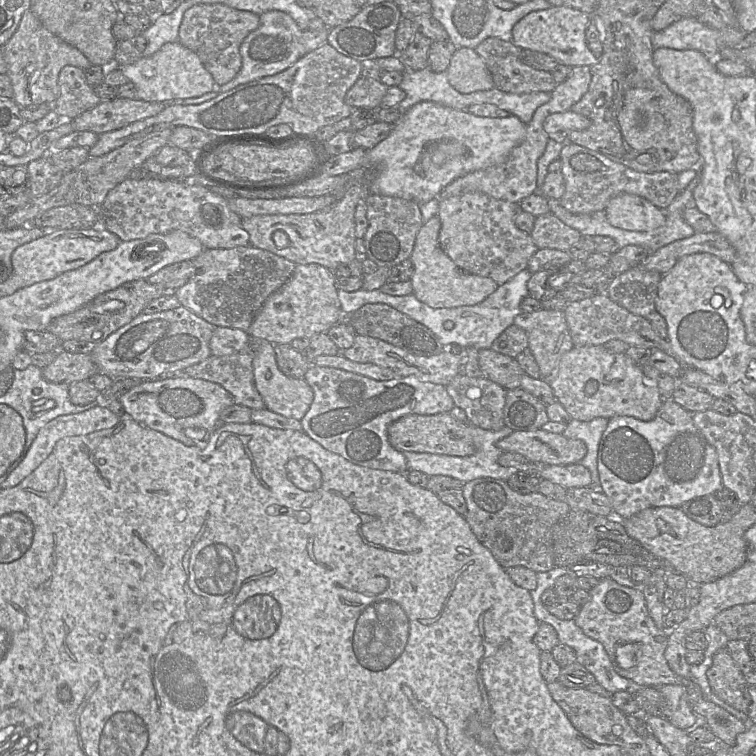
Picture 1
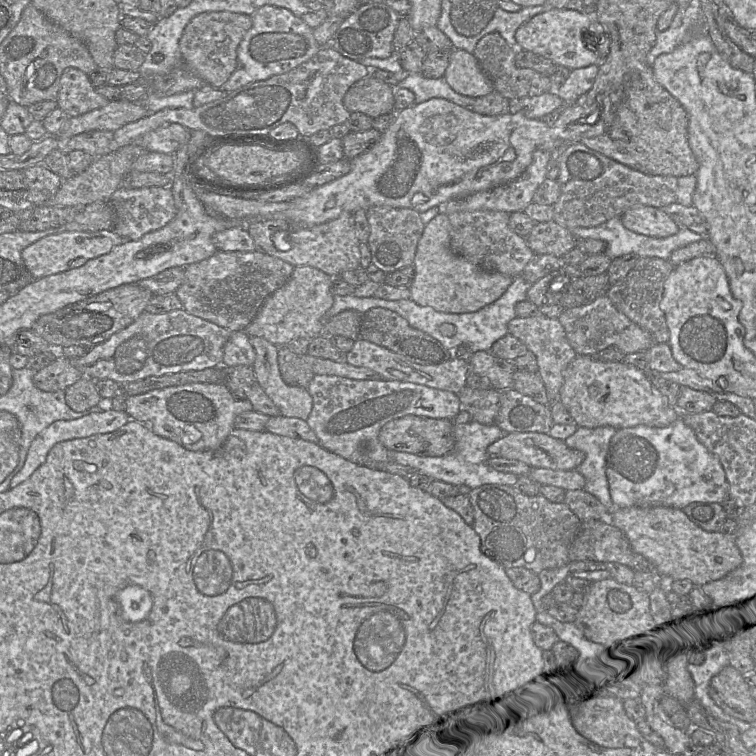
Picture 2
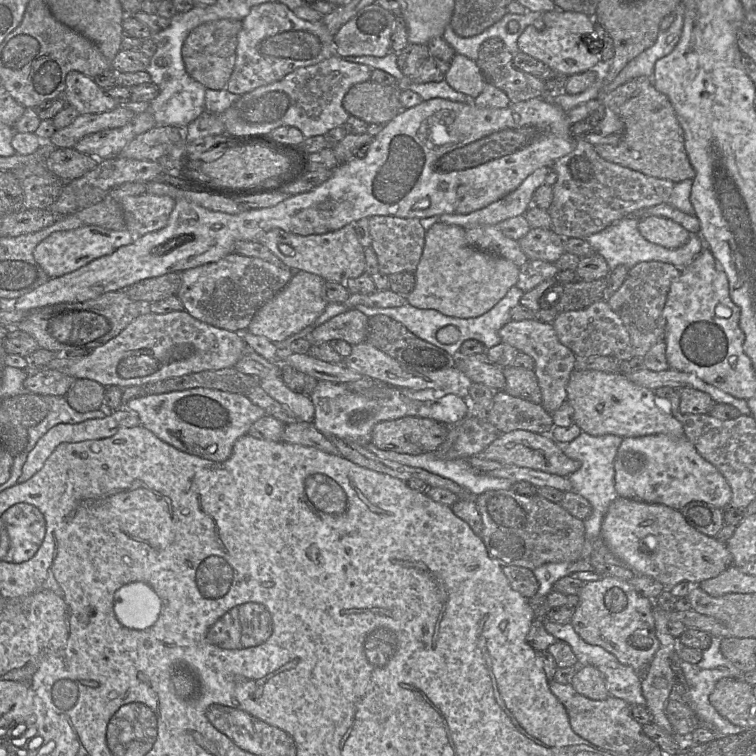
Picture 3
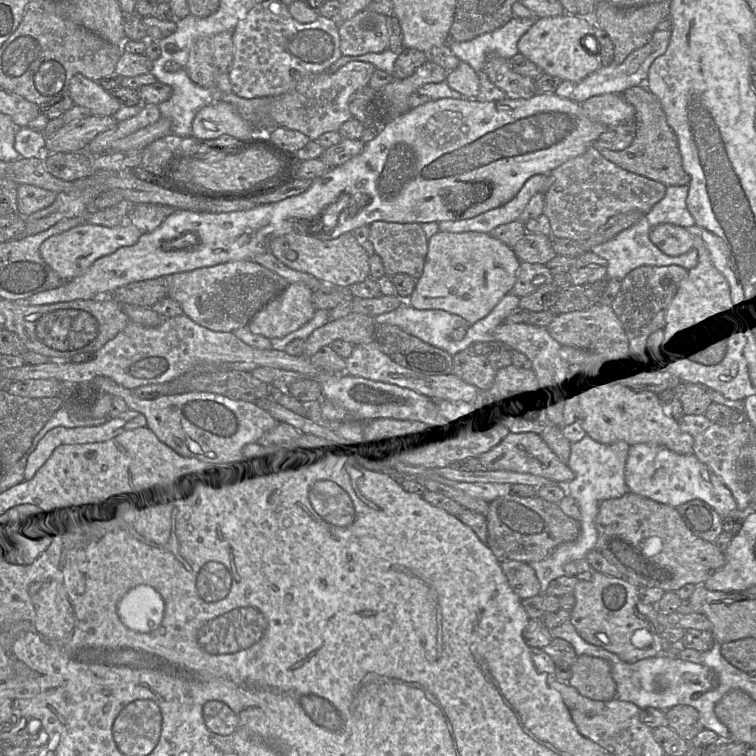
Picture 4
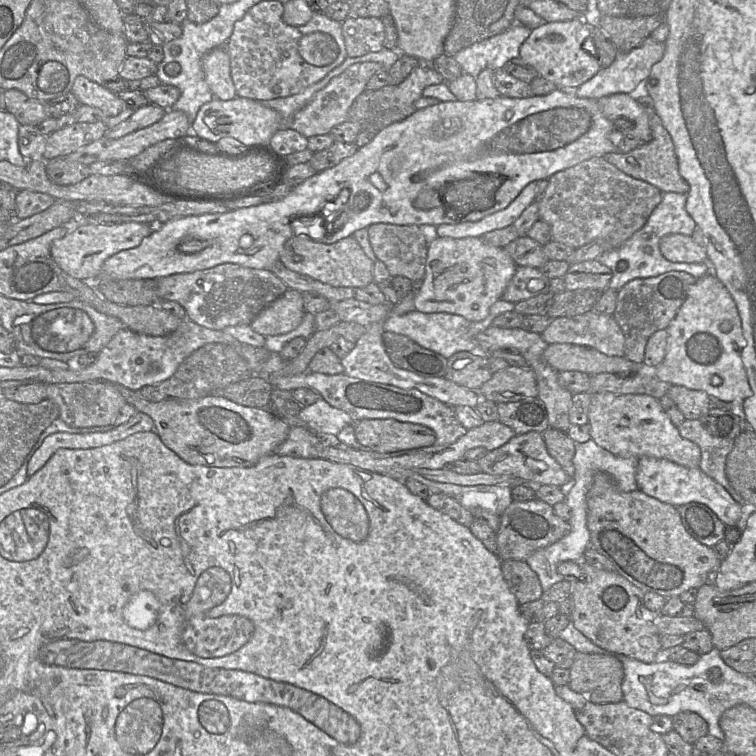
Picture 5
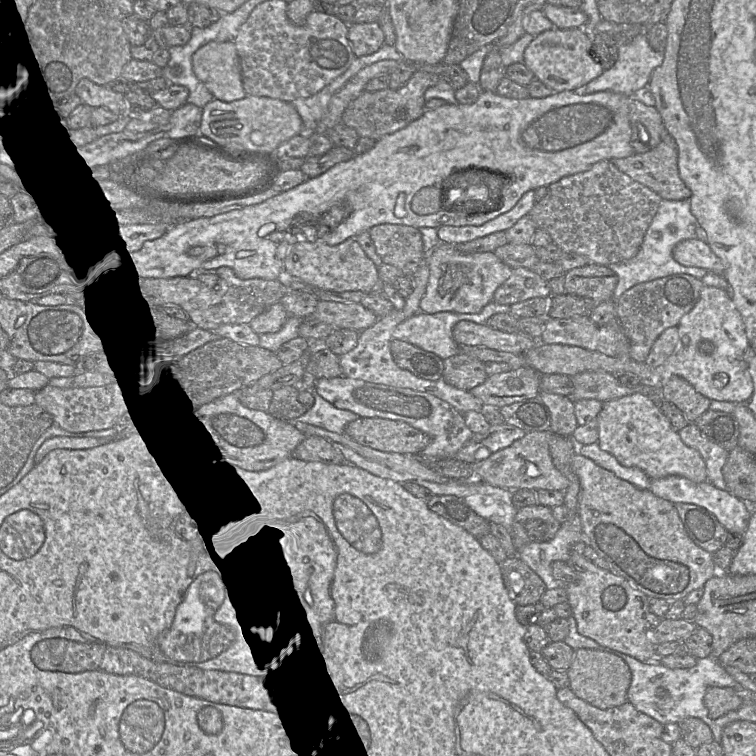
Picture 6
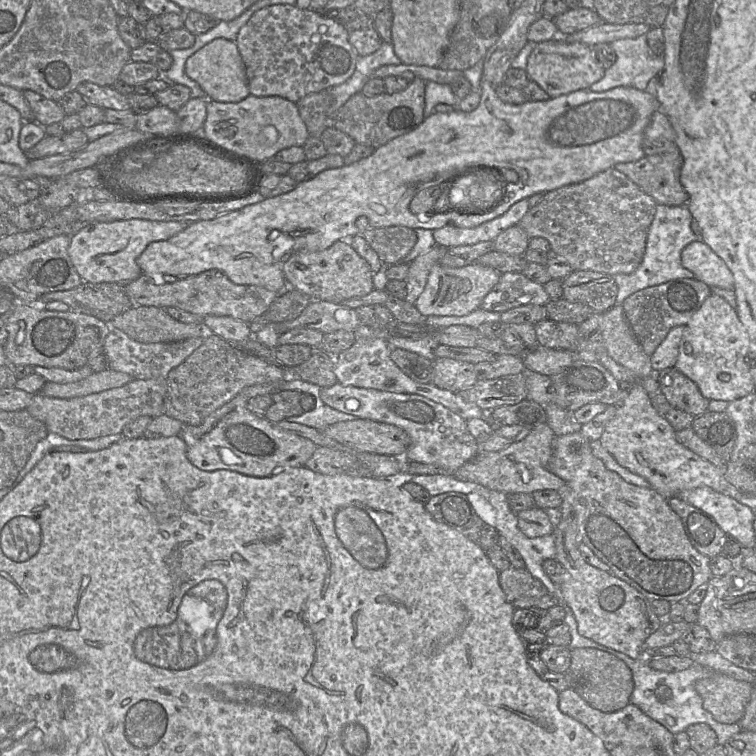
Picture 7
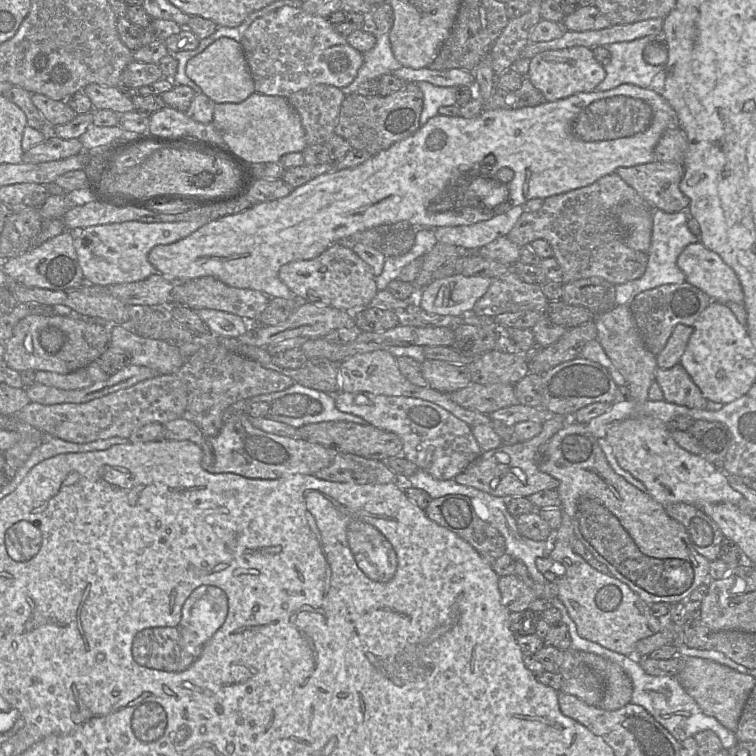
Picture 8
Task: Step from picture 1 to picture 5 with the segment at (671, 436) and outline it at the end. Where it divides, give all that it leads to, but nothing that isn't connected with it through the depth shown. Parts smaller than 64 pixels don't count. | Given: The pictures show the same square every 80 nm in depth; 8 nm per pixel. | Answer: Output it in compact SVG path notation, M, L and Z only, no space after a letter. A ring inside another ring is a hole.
M643 456L638 458L636 470L638 489L648 496L678 507L690 502L708 506L726 526L737 526L743 506L730 493L699 468L688 468L667 459Z

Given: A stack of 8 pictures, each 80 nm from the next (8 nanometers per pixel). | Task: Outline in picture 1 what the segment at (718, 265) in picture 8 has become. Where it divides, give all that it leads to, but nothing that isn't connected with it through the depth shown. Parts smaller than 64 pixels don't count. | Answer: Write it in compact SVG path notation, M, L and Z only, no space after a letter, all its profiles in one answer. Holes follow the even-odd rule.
M620 194L612 198L604 209L608 222L617 228L646 232L665 224L665 212L643 197Z

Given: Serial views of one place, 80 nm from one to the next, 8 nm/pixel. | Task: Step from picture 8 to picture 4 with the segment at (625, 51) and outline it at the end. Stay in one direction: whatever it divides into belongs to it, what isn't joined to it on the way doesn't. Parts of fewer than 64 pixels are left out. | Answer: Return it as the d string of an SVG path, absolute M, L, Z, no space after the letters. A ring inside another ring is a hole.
M655 30L650 42L645 46L633 51L621 63L616 64L614 61L609 66L600 66L595 72L585 79L574 85L565 85L562 91L574 102L582 103L587 99L603 94L622 94L626 89L638 86L642 81L648 79L649 69L656 58L663 55L670 43L672 31Z

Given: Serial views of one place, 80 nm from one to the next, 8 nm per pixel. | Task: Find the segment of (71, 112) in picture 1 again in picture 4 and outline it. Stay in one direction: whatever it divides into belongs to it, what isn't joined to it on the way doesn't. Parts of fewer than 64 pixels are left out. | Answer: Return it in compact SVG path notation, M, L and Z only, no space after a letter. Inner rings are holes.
M79 73L70 80L69 96L74 104L89 109L95 116L113 116L122 106L112 93L103 89L98 82Z

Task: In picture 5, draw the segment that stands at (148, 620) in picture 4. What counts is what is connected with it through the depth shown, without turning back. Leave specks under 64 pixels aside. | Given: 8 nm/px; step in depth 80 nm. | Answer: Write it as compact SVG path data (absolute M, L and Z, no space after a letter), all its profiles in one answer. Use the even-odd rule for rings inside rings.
M148 590L133 595L123 609L123 618L132 628L145 630L157 619L158 600Z

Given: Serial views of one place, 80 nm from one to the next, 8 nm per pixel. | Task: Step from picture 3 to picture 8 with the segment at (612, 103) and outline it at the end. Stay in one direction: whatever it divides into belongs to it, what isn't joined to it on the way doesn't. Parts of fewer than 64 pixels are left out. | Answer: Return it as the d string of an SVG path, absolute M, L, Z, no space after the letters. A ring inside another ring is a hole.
M656 160L619 167L615 172L645 200L649 208L666 213L687 211L690 199L679 188L684 175L683 164Z

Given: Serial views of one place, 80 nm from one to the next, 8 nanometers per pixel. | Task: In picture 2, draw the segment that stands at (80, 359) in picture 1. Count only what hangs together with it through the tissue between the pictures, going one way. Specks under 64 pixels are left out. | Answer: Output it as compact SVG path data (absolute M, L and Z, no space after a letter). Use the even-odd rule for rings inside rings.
M58 351L58 357L54 362L35 373L33 382L38 389L46 392L65 391L70 385L74 384L82 377L83 374L72 365L71 359L60 355Z

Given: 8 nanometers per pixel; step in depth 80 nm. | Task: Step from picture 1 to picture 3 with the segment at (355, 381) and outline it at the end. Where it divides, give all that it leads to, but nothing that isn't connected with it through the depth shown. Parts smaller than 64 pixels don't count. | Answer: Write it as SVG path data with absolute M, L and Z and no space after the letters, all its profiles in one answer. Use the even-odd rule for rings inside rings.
M318 381L317 386L310 395L315 409L313 425L323 435L333 435L340 439L355 442L364 446L371 442L371 432L376 424L388 420L396 420L405 416L415 416L433 419L445 425L455 425L469 415L469 400L463 399L455 394L437 393L432 389L411 390L408 388L397 388L390 385L384 387L384 398L369 399L362 395L349 391L344 383L333 383L330 381Z

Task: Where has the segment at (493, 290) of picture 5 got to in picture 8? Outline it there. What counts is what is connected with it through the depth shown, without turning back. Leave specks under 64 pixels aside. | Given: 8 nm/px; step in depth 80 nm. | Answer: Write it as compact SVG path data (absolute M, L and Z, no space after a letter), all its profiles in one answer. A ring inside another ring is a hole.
M456 273L430 283L417 293L418 305L427 313L461 316L472 311L475 303L487 292L492 279L482 276L465 276Z

